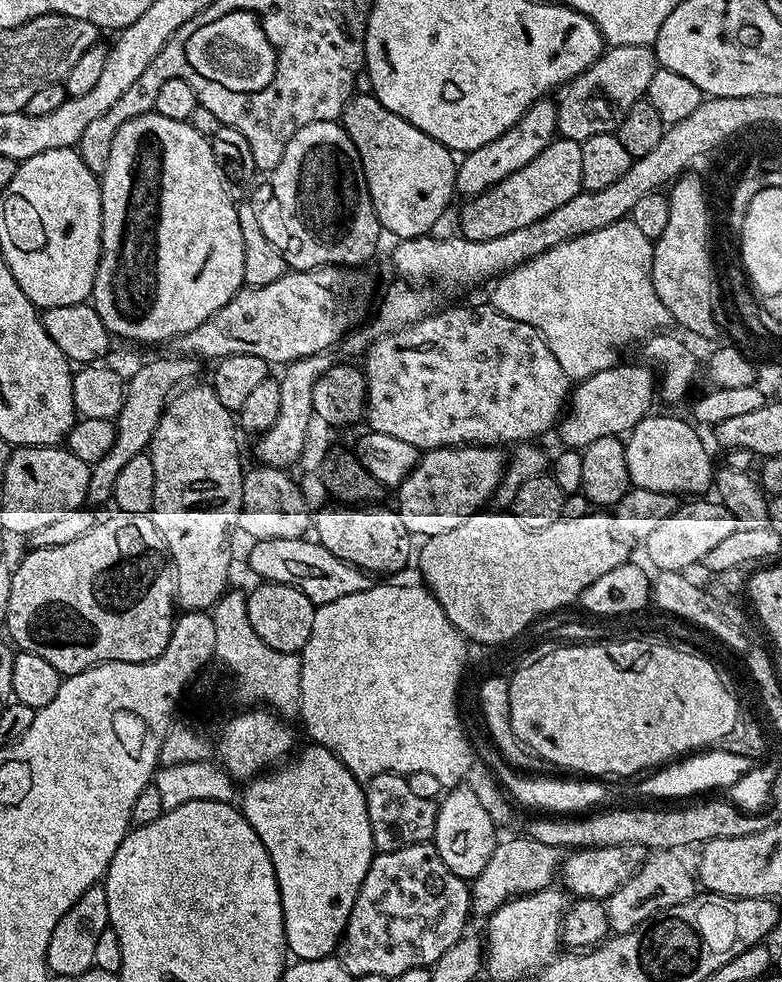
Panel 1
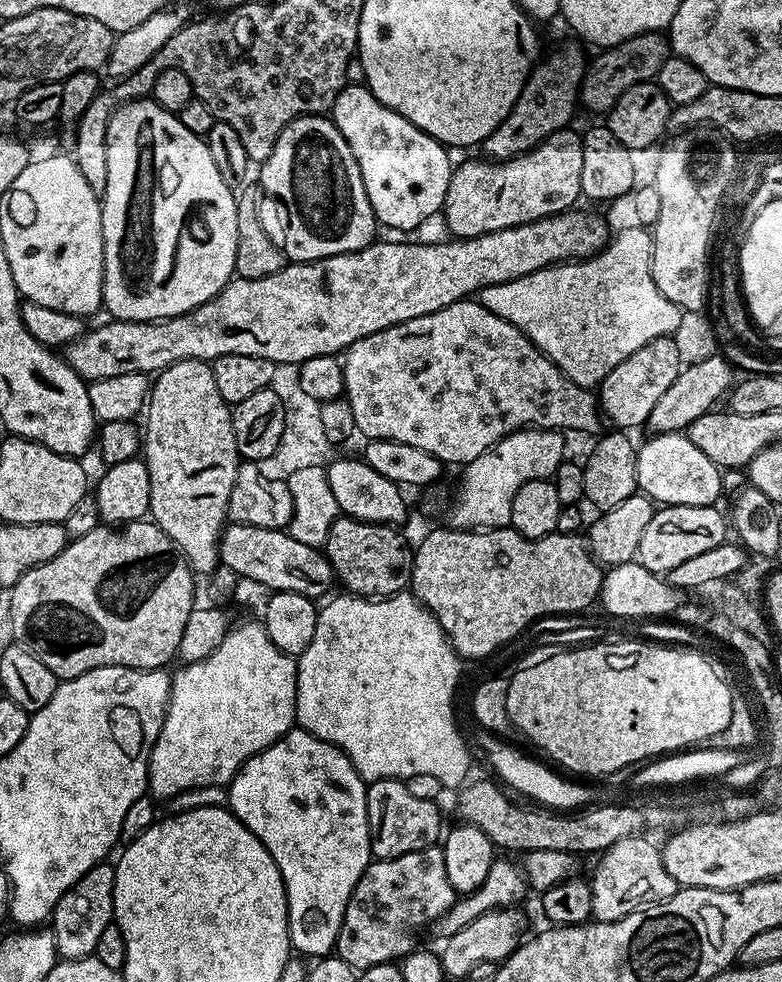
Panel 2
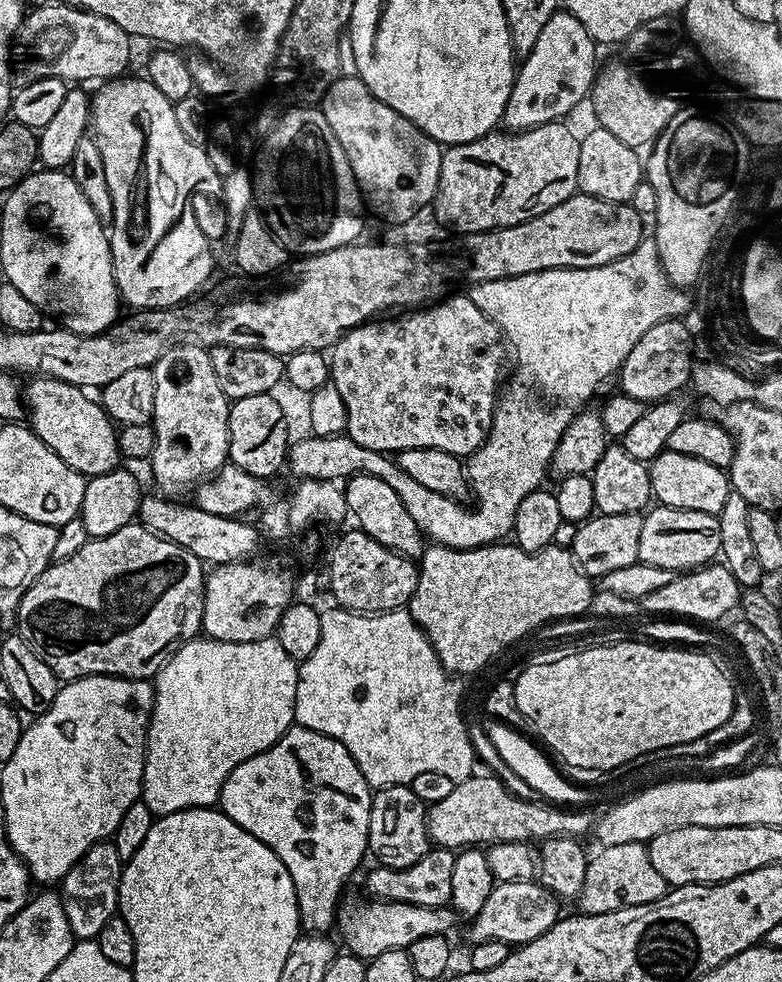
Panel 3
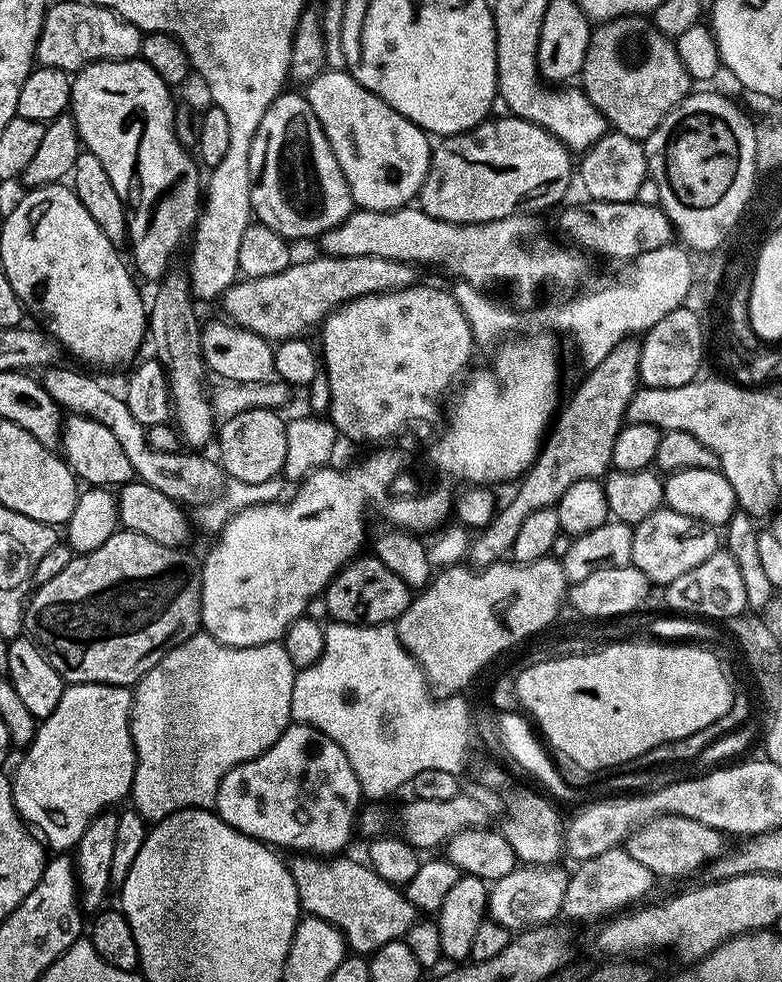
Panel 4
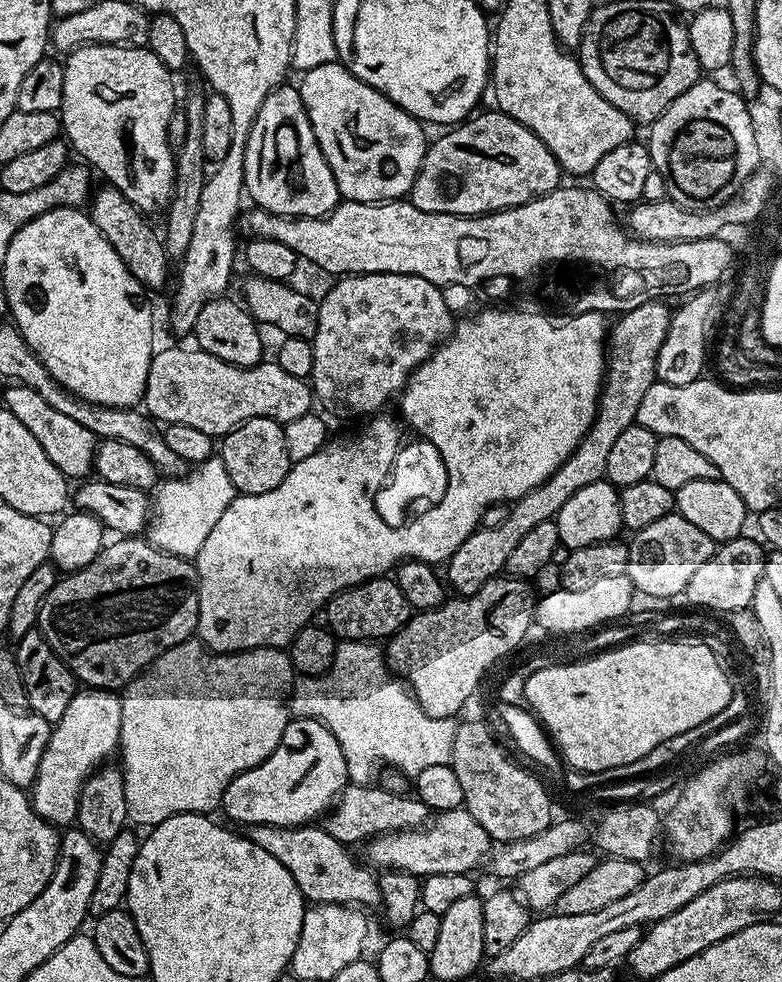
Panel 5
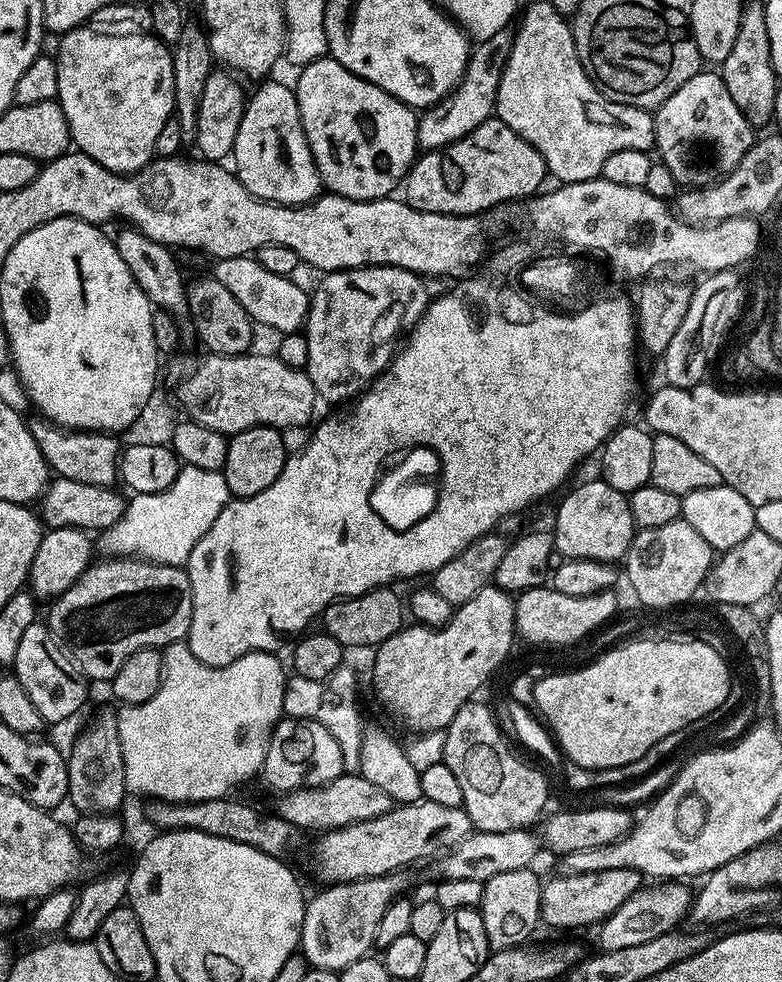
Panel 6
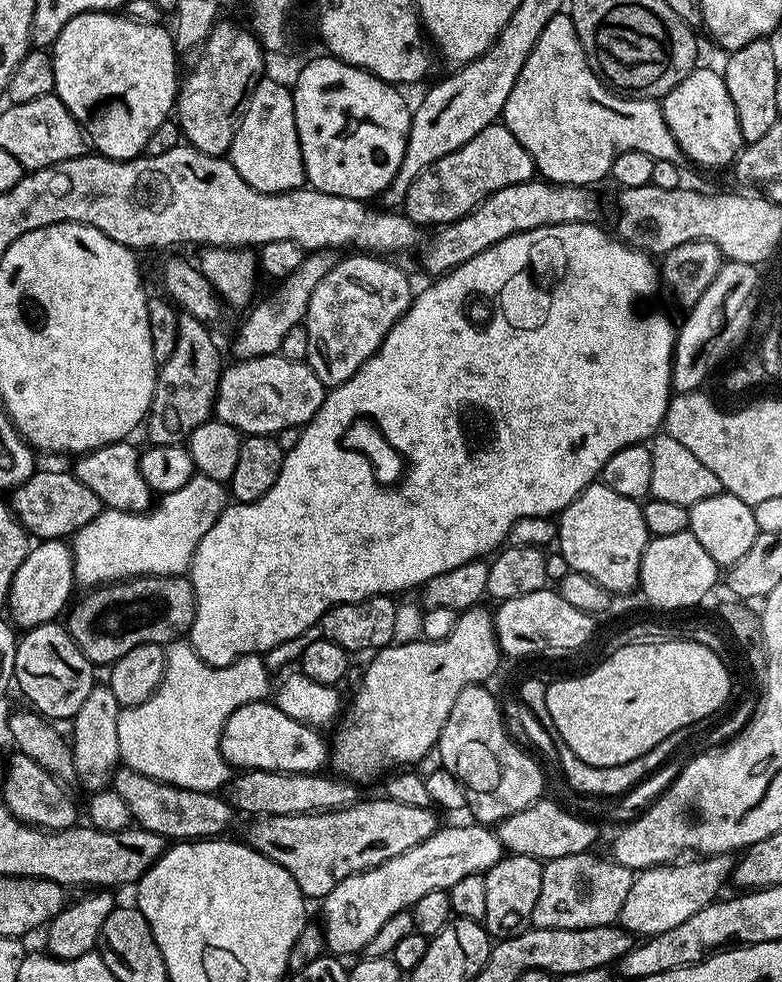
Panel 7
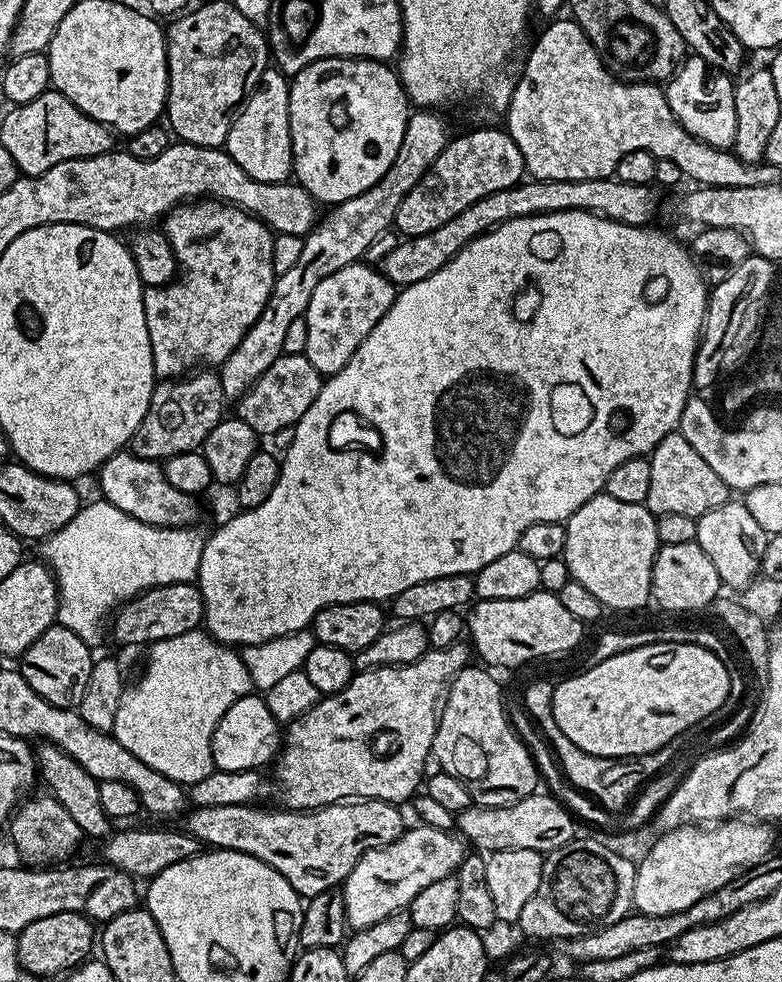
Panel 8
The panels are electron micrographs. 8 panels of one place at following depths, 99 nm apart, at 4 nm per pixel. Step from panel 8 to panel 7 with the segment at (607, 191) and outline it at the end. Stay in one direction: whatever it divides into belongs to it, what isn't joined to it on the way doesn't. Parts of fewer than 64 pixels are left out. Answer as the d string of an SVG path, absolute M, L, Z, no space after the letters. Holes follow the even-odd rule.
M533 178L526 182L518 182L514 186L502 186L502 190L494 190L474 210L470 210L462 218L458 218L452 224L445 224L440 232L428 245L423 245L424 253L420 256L420 264L429 272L429 277L439 278L447 272L453 272L462 262L470 262L482 250L490 250L502 238L510 238L519 232L526 230L538 230L538 226L562 226L563 224L595 224L601 218L600 200L595 196L591 187L583 184L554 184L543 178Z

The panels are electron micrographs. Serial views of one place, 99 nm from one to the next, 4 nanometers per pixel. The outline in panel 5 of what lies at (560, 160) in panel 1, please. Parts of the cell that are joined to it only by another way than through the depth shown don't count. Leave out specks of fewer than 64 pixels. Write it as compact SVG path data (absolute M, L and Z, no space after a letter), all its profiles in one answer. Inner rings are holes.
M477 111L471 118L449 127L445 136L438 137L433 144L431 141L425 147L422 166L414 178L410 193L410 203L418 206L418 210L455 216L485 216L487 212L522 206L561 187L562 169L554 154L550 154L546 142L505 112L491 111Z

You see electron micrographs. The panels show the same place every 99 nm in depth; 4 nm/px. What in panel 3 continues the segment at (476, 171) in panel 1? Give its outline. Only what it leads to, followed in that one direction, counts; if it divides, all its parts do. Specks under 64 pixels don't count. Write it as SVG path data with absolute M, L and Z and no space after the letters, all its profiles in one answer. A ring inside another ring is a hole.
M558 10L542 26L534 50L519 61L516 81L510 90L506 110L502 121L505 129L524 132L528 128L537 128L543 124L555 124L563 121L580 103L589 99L592 84L596 80L598 45L591 34L566 10Z

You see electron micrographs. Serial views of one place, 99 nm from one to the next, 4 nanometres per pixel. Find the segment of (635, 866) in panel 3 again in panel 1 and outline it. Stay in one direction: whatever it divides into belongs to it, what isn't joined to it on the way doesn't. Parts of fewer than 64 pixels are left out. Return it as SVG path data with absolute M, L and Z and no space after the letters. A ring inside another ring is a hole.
M653 851L645 859L644 865L630 879L622 882L614 894L608 896L604 909L608 915L609 929L613 933L634 930L670 906L678 906L697 895L698 884L693 873L691 876L687 866L676 856L679 855L675 851Z

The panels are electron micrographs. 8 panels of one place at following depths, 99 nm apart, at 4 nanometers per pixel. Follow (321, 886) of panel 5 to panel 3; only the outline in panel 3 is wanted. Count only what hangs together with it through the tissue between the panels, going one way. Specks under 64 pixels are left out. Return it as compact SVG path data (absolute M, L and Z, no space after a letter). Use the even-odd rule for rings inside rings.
M345 895L341 899L336 910L335 927L338 932L340 928L340 936L348 947L345 949L365 962L373 960L378 954L386 954L386 950L407 949L414 942L418 942L418 938L451 933L451 928L455 926L456 920L458 921L457 913L448 906L431 908L397 900L377 900L361 896Z

